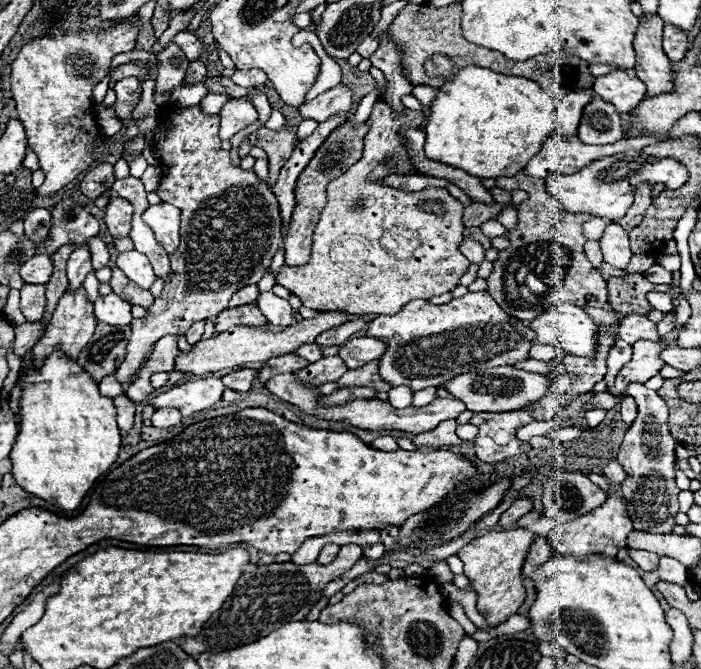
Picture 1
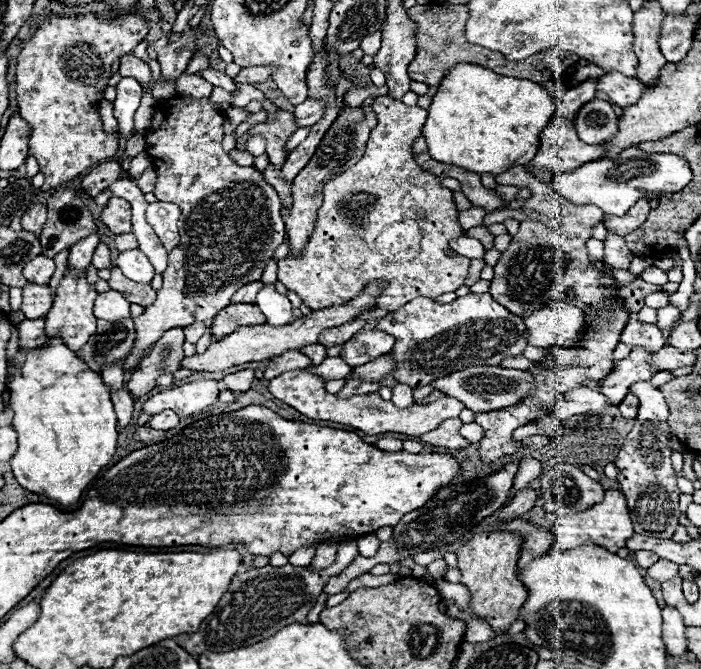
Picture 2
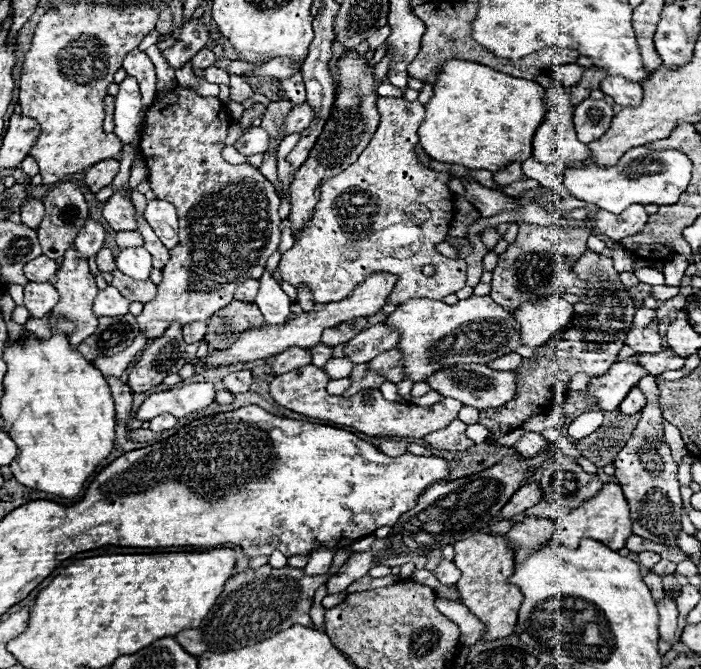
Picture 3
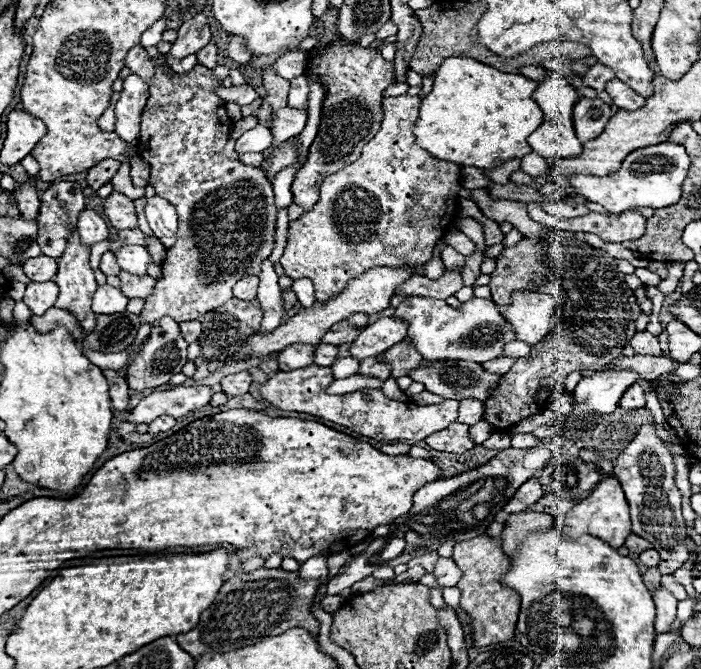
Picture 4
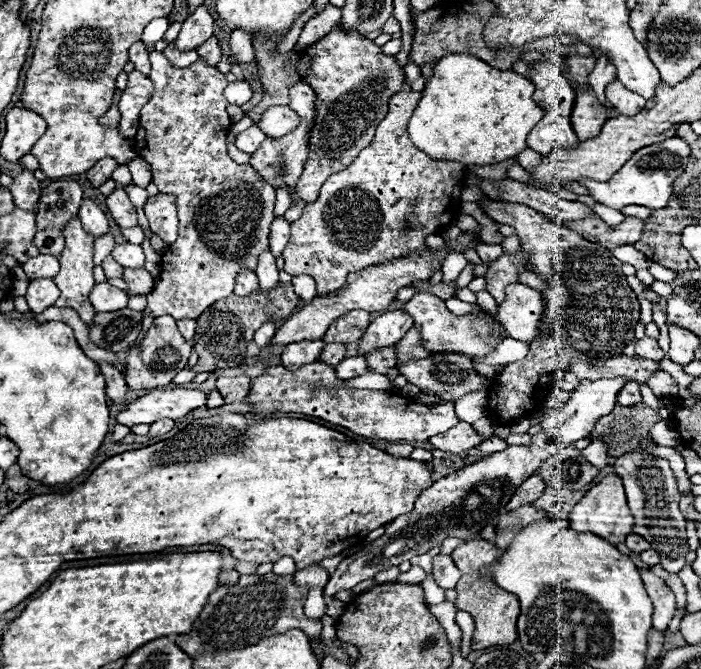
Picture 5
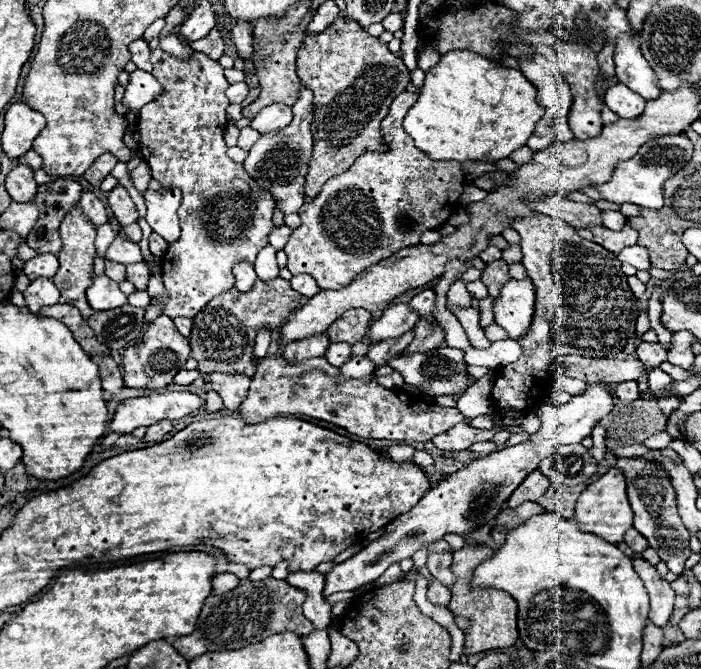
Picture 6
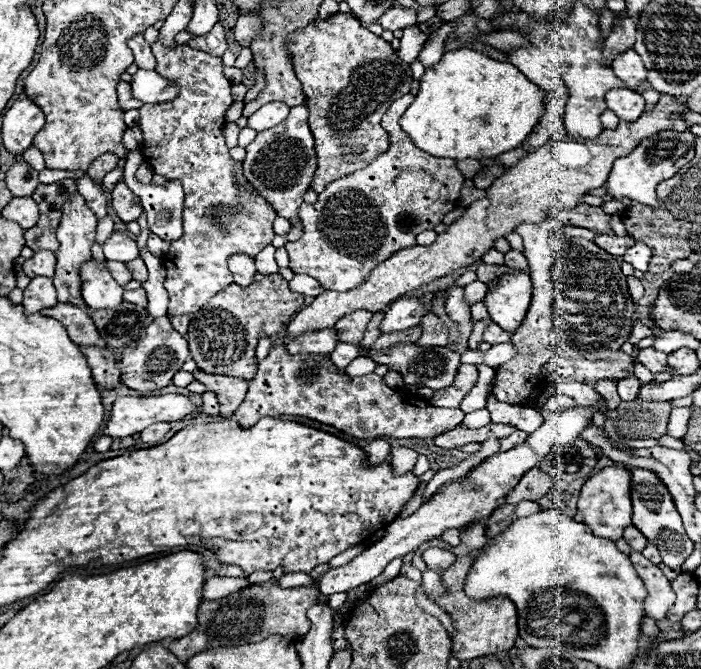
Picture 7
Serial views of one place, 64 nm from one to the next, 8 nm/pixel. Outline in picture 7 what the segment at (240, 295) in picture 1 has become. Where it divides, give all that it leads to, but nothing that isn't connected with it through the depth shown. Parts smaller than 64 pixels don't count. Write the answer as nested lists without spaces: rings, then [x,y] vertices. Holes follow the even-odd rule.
[[[232,254],[232,256],[228,258],[228,268],[230,268],[236,284],[240,284],[240,286],[252,284],[254,274],[256,274],[256,268],[254,268],[254,260],[252,260],[250,256]]]

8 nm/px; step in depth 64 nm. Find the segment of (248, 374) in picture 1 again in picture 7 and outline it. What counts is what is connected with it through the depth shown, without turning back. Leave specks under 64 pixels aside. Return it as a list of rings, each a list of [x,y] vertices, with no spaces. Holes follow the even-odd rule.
[[[194,370],[194,378],[218,396],[222,418],[230,418],[246,396],[246,388],[248,388],[246,380],[230,378],[230,376],[222,376],[222,374],[206,374],[200,370]]]

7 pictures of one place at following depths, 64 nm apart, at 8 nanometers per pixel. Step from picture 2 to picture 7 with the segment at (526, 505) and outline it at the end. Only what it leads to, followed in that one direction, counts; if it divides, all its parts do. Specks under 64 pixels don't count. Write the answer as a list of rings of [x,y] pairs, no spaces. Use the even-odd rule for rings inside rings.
[[[532,468],[532,472],[526,472],[520,478],[520,484],[516,484],[516,488],[512,488],[512,492],[508,492],[506,502],[518,504],[522,500],[538,500],[538,498],[546,496],[552,490],[552,486],[554,486],[552,476],[548,476],[540,468]]]

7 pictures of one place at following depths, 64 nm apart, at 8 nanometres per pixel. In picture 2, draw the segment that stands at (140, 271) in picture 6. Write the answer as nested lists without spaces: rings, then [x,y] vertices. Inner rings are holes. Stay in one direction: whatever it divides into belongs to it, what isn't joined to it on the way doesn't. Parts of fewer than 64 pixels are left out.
[[[116,266],[112,268],[112,278],[108,280],[108,284],[112,290],[118,290],[126,300],[140,304],[140,306],[148,306],[156,300],[156,292],[150,284],[136,284],[136,282],[128,280]]]

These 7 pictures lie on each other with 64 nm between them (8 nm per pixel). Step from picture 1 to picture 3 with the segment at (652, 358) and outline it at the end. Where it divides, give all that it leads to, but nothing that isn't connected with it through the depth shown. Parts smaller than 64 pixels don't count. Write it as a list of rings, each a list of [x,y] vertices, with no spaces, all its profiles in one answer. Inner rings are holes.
[[[636,356],[626,358],[624,362],[614,362],[606,374],[592,376],[590,384],[582,392],[592,394],[600,410],[616,410],[624,396],[630,392],[630,388],[636,386],[642,376],[646,376],[646,370],[638,366],[634,360]]]

